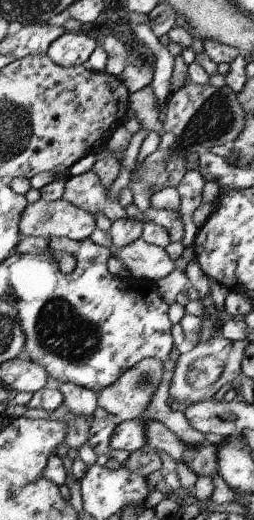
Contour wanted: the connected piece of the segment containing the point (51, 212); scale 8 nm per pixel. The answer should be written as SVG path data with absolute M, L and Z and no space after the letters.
M40 199L28 203L21 217L21 237L45 238L66 237L78 242L89 238L95 231L95 216L82 210L66 199L52 202Z

